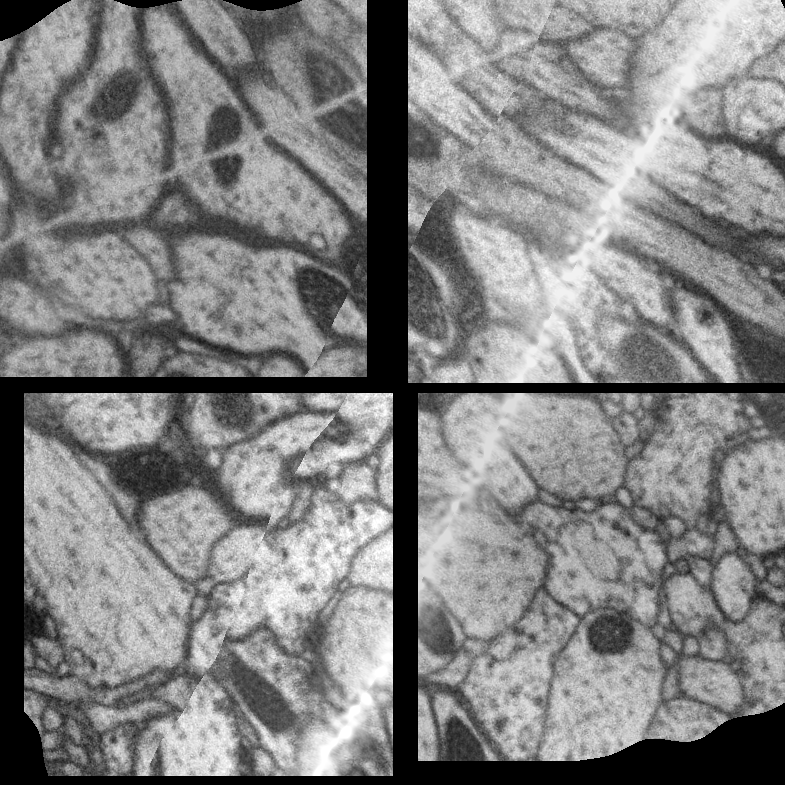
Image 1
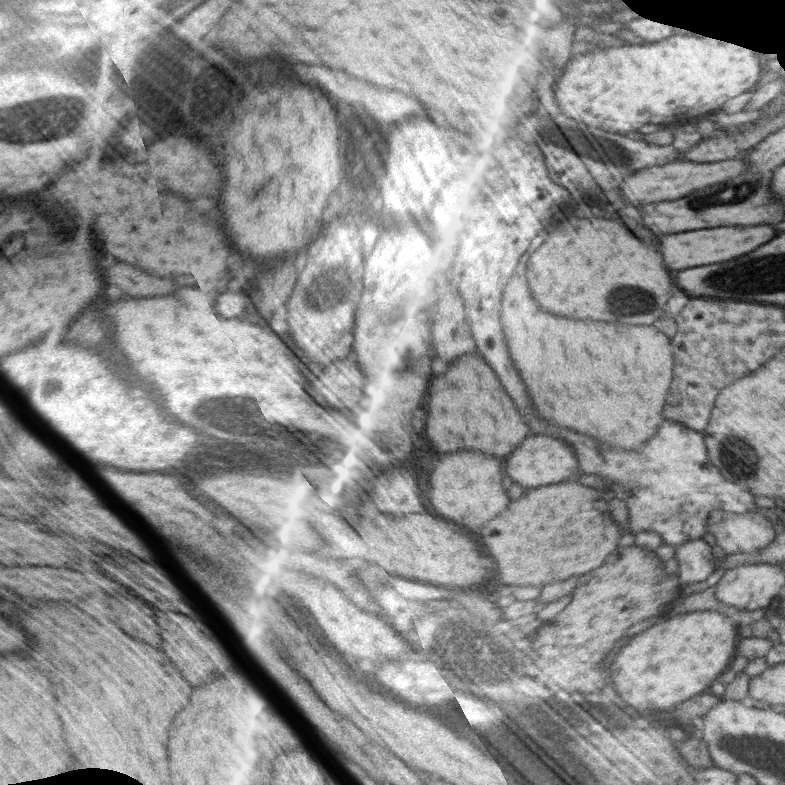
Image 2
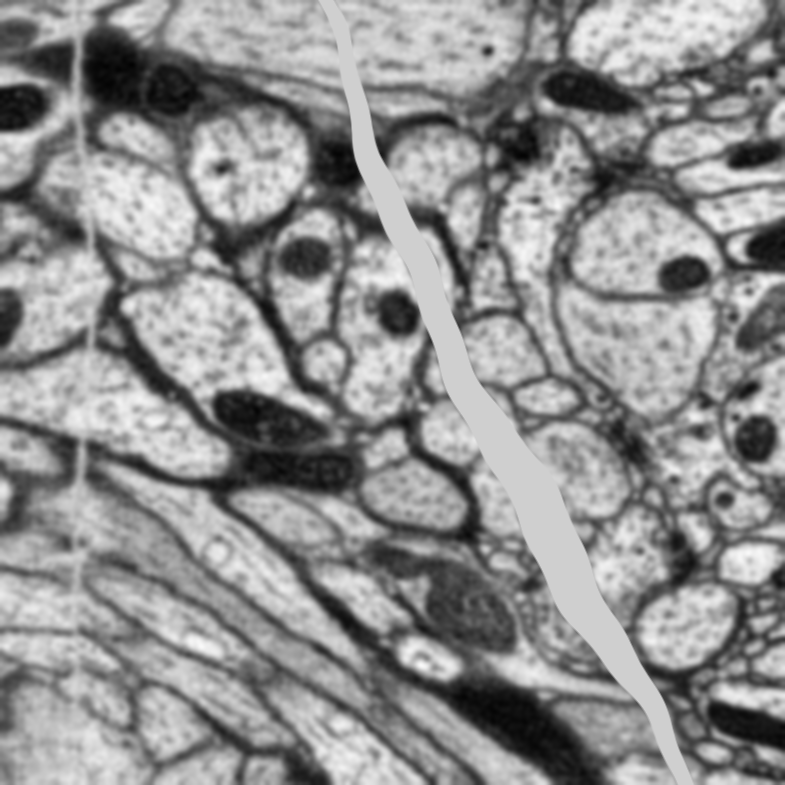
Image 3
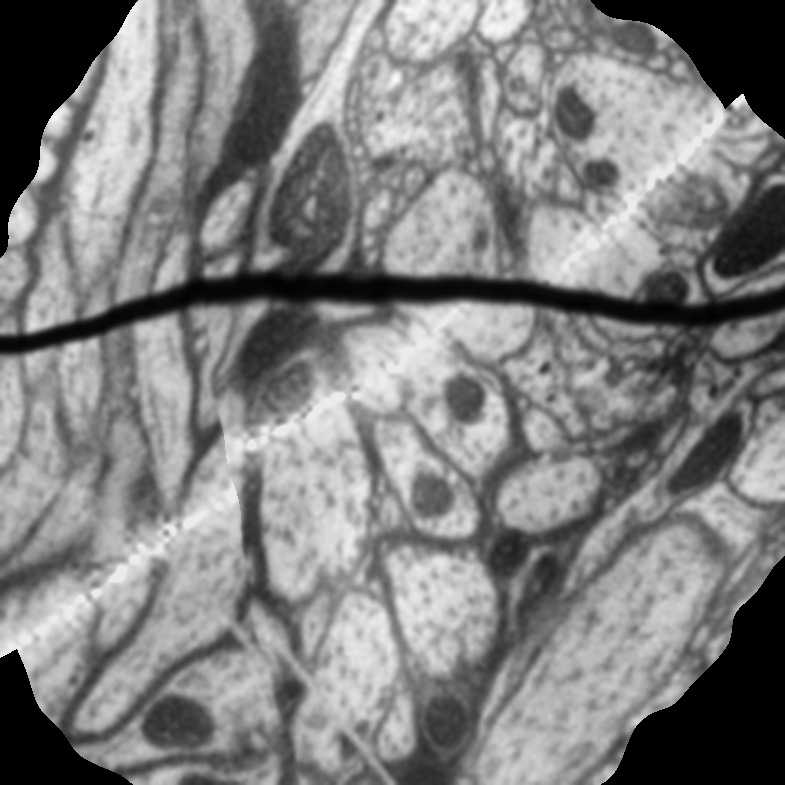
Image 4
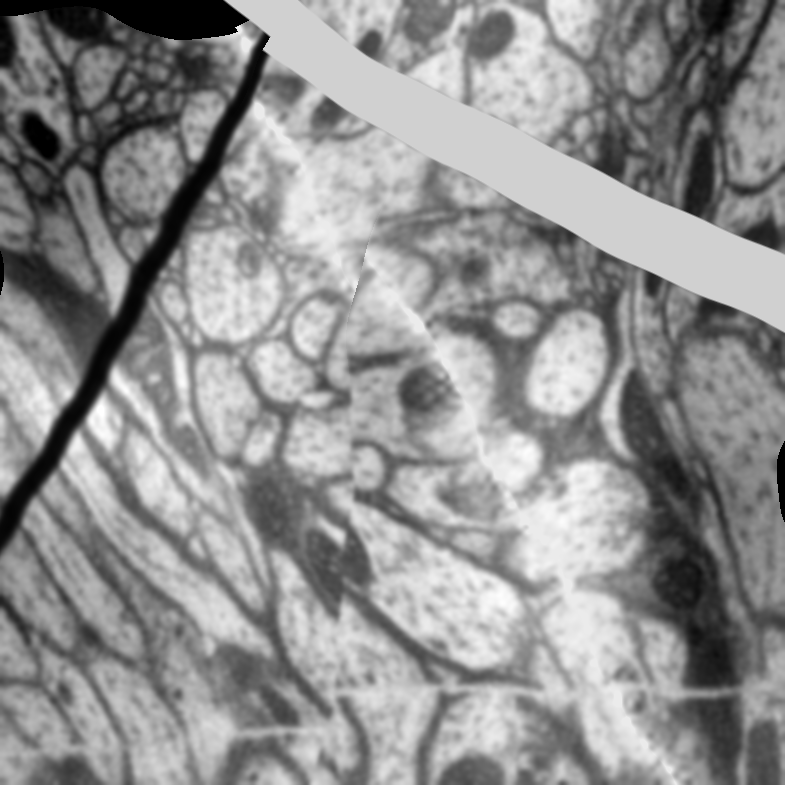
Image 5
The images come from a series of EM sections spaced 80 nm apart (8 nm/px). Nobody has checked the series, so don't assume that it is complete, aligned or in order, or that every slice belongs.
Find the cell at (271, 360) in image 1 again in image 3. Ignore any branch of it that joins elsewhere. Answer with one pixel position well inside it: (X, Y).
(323, 360)

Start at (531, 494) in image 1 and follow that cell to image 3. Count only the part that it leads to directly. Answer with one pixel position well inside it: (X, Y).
(550, 397)

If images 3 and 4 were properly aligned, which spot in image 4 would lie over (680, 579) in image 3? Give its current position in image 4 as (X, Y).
(452, 57)

